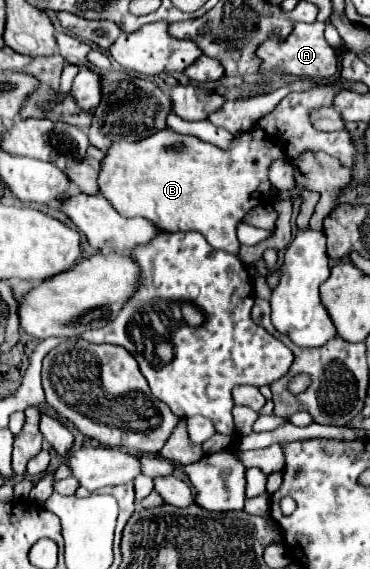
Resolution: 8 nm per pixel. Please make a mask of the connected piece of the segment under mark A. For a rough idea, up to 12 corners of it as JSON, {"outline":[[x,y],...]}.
{"outline":[[322,22],[296,24],[256,54],[264,74],[326,80],[338,72]]}

